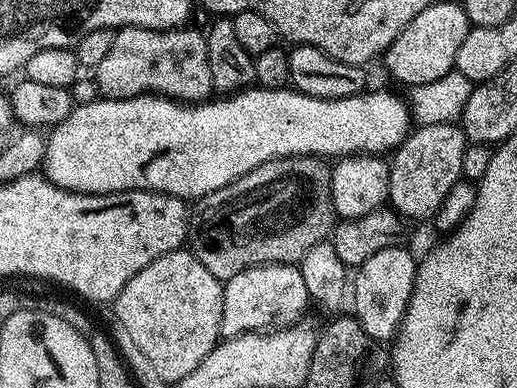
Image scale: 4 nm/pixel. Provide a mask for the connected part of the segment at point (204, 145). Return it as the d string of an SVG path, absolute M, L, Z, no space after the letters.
M249 88L233 93L231 96L223 97L220 101L205 100L199 104L179 104L169 98L161 98L155 95L140 95L137 98L105 98L97 97L95 102L82 102L73 105L70 116L62 120L57 126L51 127L46 138L44 147L44 161L42 163L43 173L49 182L55 186L61 186L64 190L73 190L75 194L120 194L123 190L153 190L159 194L169 194L175 198L185 200L203 200L208 194L218 192L218 188L226 188L234 180L238 180L246 172L261 166L263 162L268 162L272 158L291 158L298 154L311 154L313 156L323 156L328 160L339 160L345 156L353 154L374 154L383 155L383 150L387 152L395 151L396 147L408 137L410 133L410 123L407 109L400 101L392 96L388 90L376 90L355 94L349 98L311 98L309 94L301 94L295 88L285 88L282 90L261 90L259 88Z

